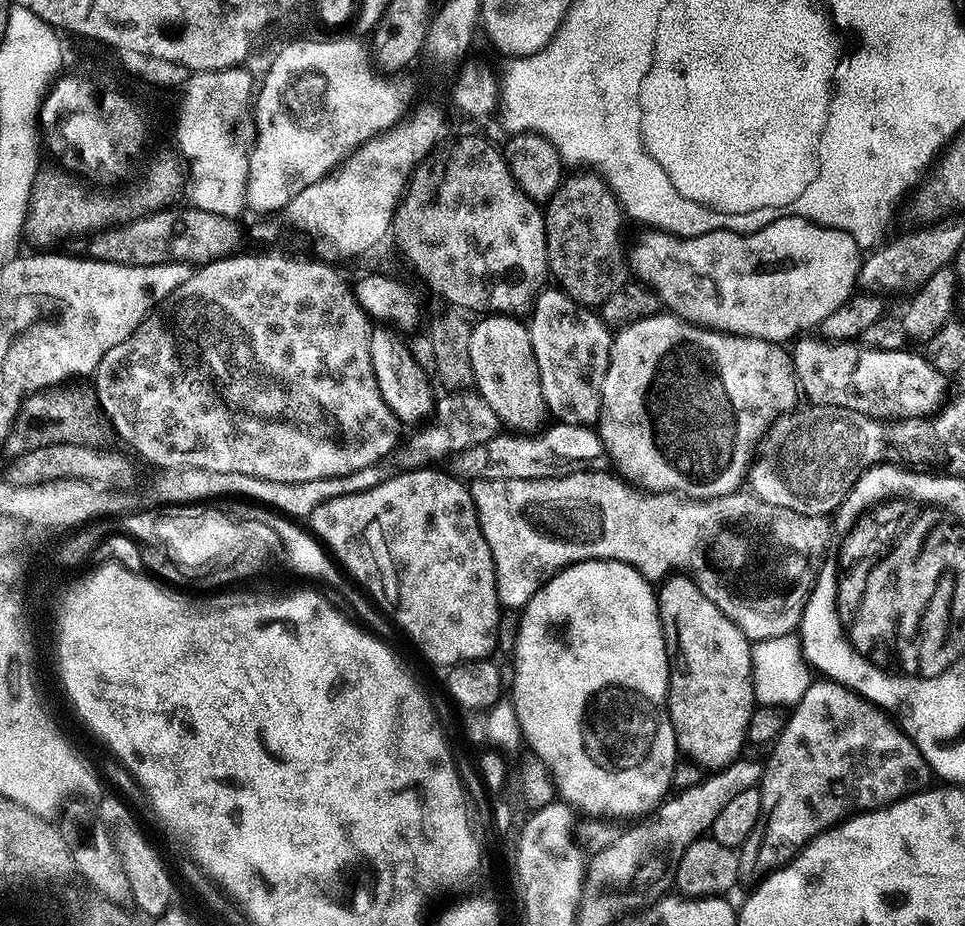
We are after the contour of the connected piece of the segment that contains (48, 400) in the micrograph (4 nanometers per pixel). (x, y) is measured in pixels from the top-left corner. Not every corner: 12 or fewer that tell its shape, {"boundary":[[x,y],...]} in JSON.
{"boundary":[[55,388],[24,401],[2,442],[12,459],[94,440],[99,403]]}

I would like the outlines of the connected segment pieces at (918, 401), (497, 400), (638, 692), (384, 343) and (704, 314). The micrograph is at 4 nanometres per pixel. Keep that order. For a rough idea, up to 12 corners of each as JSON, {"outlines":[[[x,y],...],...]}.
{"outlines":[[[797,339],[799,391],[875,420],[928,418],[949,377],[919,351]],[[481,315],[470,334],[475,391],[501,423],[545,423],[528,324]],[[554,573],[510,699],[559,799],[643,817],[678,763],[657,589]],[[372,329],[370,362],[405,425],[433,415],[429,373],[405,337]],[[801,216],[630,252],[702,328],[780,344],[858,292],[859,242]]]}

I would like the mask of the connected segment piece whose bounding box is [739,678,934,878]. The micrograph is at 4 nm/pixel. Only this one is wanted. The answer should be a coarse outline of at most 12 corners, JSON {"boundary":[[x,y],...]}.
{"boundary":[[816,678],[739,849],[763,878],[828,828],[933,783],[875,705]]}

